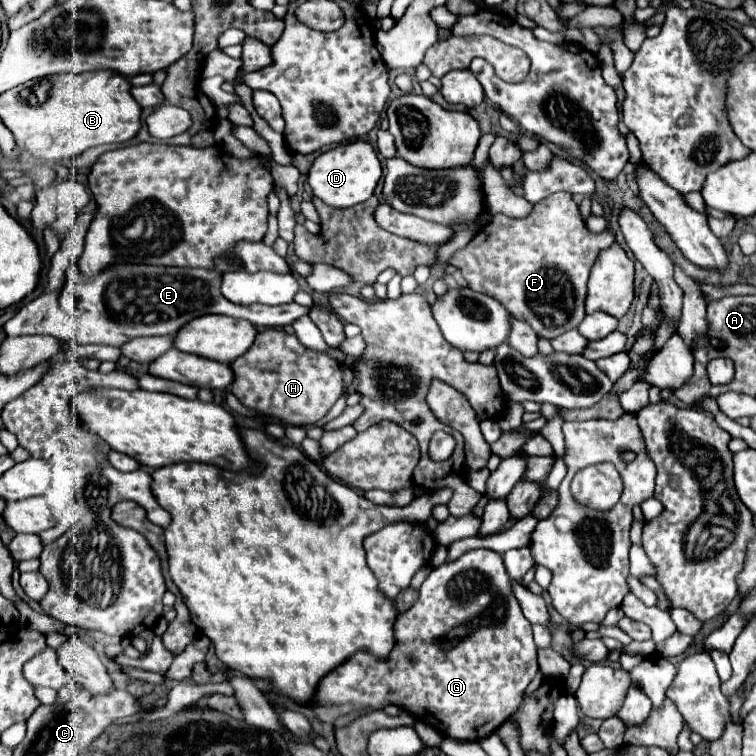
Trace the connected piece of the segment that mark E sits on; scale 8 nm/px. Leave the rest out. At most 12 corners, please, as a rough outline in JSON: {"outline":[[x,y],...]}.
{"outline":[[118,264],[60,294],[94,302],[78,344],[174,336],[204,314],[284,328],[296,302],[240,308],[216,270]]}

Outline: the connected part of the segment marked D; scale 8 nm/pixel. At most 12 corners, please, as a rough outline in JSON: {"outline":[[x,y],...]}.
{"outline":[[370,142],[322,152],[312,192],[332,208],[374,194],[382,166]]}

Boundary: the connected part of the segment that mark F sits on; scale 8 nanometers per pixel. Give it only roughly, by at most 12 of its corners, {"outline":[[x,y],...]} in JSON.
{"outline":[[570,192],[494,216],[450,258],[470,290],[552,340],[584,320],[614,234]]}

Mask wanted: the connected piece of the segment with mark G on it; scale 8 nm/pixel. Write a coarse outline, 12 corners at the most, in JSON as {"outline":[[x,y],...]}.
{"outline":[[468,550],[398,614],[396,646],[320,682],[320,720],[396,704],[474,742],[538,648],[502,556]]}

